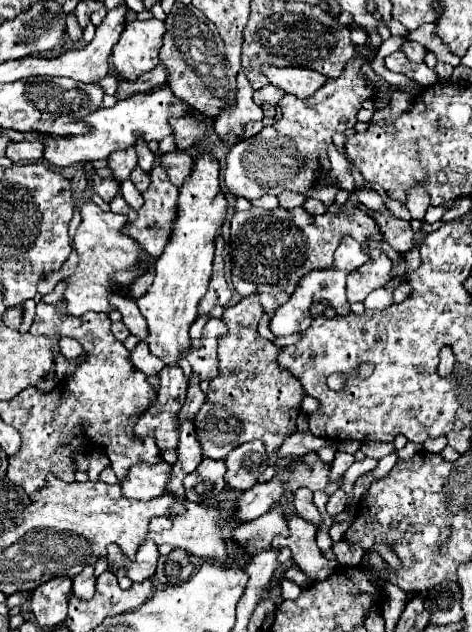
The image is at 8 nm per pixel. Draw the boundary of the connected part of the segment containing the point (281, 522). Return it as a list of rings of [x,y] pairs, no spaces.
[[[274,507],[272,511],[264,513],[262,517],[242,523],[234,531],[234,539],[246,547],[250,555],[256,555],[258,551],[270,547],[272,539],[276,535],[286,535],[286,515],[282,513],[282,507]]]

